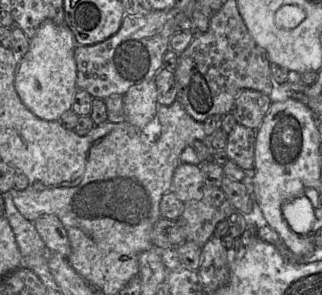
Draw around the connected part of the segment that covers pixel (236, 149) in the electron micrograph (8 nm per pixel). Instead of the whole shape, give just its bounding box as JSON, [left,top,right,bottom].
[225,124,256,170]

